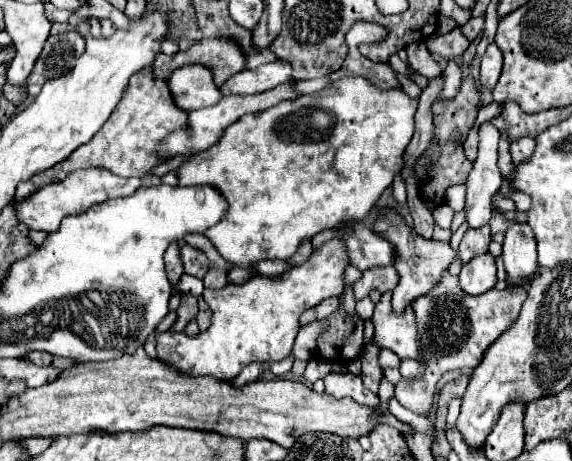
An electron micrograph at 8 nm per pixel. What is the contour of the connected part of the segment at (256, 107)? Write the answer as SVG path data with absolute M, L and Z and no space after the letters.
M293 82L291 84L283 84L279 88L273 88L271 92L261 92L255 96L225 96L223 100L219 100L219 104L211 106L211 108L203 108L203 110L193 110L189 112L189 132L187 130L179 130L173 132L167 140L163 140L163 144L159 146L159 154L165 158L173 158L179 154L191 154L191 152L203 152L207 150L211 144L215 144L219 140L219 136L225 132L225 128L229 124L233 124L235 120L239 120L239 116L247 114L247 112L259 112L265 108L271 108L273 104L279 104L281 100L287 98L297 98L299 94L293 90Z

